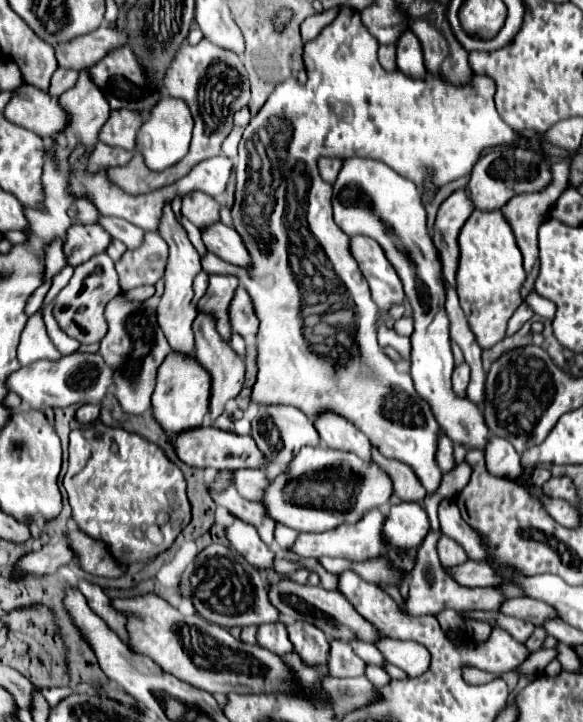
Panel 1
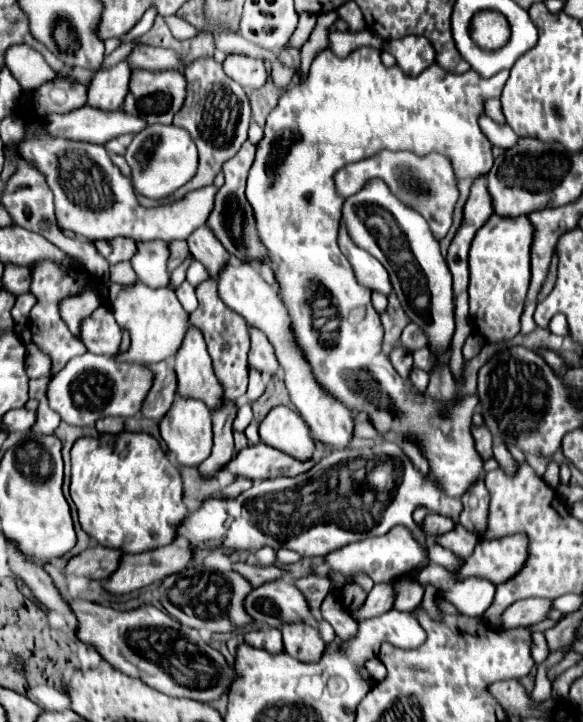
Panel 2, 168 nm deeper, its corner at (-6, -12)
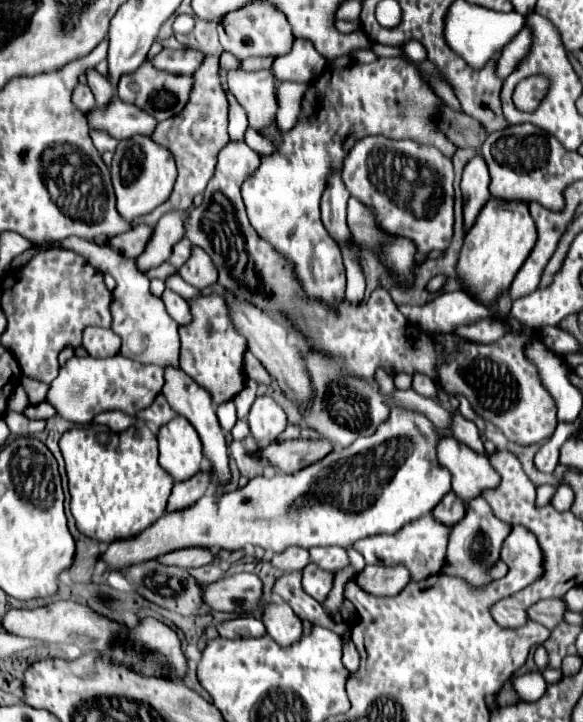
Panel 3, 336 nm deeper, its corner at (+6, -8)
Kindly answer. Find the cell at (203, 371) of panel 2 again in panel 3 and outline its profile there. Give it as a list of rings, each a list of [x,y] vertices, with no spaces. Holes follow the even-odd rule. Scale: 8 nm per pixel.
[[[166,368],[166,384],[162,394],[166,396],[168,404],[172,404],[172,408],[184,416],[194,430],[198,432],[200,440],[202,440],[202,452],[204,452],[204,460],[208,462],[208,468],[212,472],[212,482],[218,486],[226,486],[230,482],[230,468],[228,468],[228,444],[224,438],[224,432],[220,428],[220,422],[216,418],[216,412],[212,408],[212,398],[210,394],[200,388],[184,370],[180,368]]]

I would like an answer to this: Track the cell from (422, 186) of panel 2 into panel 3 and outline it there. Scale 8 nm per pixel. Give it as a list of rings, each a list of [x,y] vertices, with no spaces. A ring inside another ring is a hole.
[[[366,136],[364,140],[356,140],[352,152],[344,158],[342,180],[348,192],[368,204],[376,214],[376,224],[380,230],[390,236],[402,236],[414,242],[416,256],[414,262],[422,266],[432,250],[446,250],[454,236],[454,168],[452,160],[442,156],[438,148],[416,144],[416,140],[392,140],[386,136]]]

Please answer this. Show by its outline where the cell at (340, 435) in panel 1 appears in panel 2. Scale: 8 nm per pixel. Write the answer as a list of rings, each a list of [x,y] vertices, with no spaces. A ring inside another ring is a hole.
[[[230,258],[228,264],[224,264],[224,268],[220,270],[220,276],[218,276],[220,298],[224,300],[224,304],[228,304],[228,308],[236,310],[246,320],[246,324],[260,328],[268,336],[268,340],[274,344],[276,358],[286,372],[284,380],[286,380],[286,388],[290,392],[290,400],[298,408],[304,422],[308,424],[312,438],[316,438],[318,442],[322,442],[330,448],[348,448],[354,438],[354,414],[344,404],[340,404],[336,398],[332,398],[328,392],[324,392],[320,388],[320,384],[314,380],[308,362],[304,360],[302,352],[298,350],[298,346],[294,342],[294,336],[290,330],[290,318],[288,318],[288,312],[286,312],[282,300],[278,298],[276,288],[272,288],[250,262],[244,260],[238,264],[232,264],[232,260],[234,258]]]

